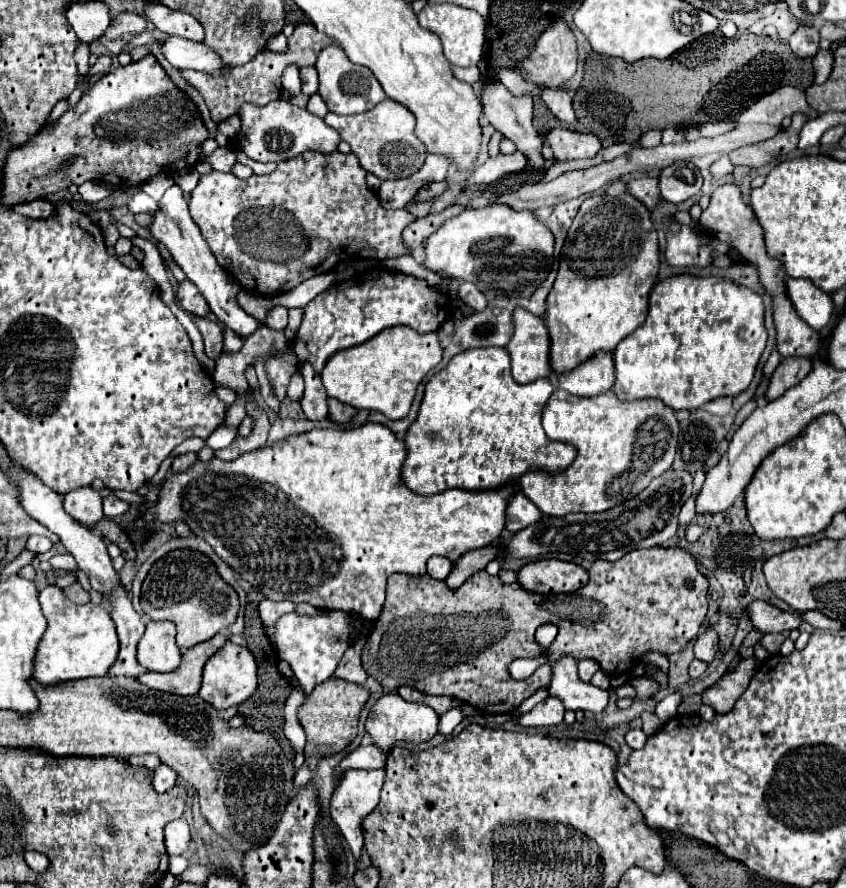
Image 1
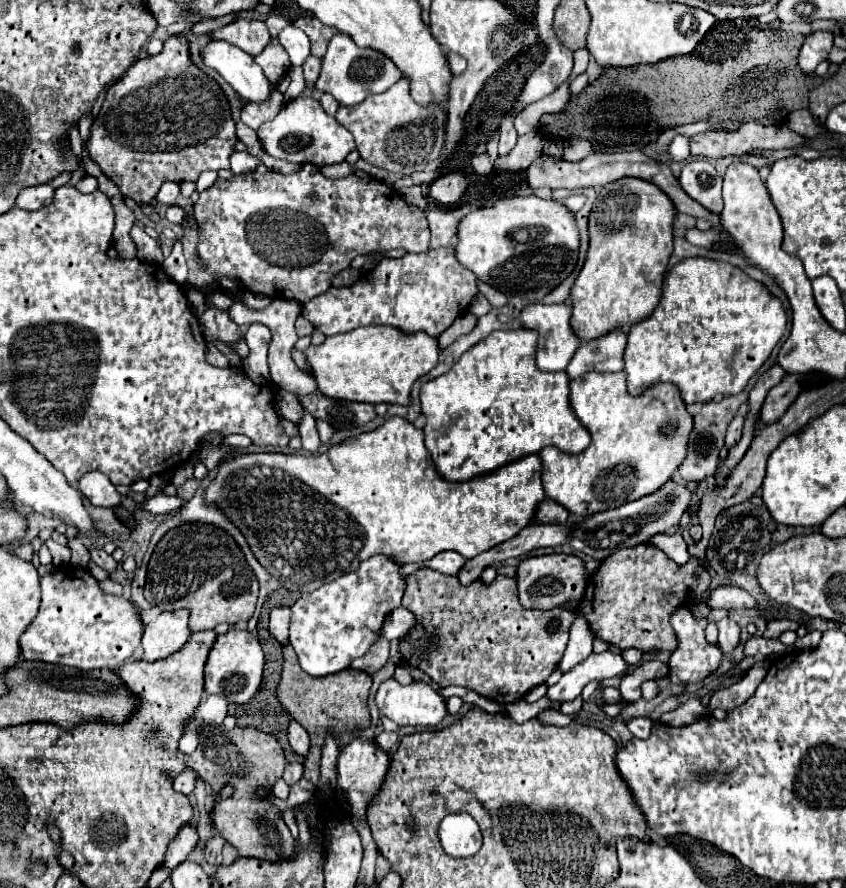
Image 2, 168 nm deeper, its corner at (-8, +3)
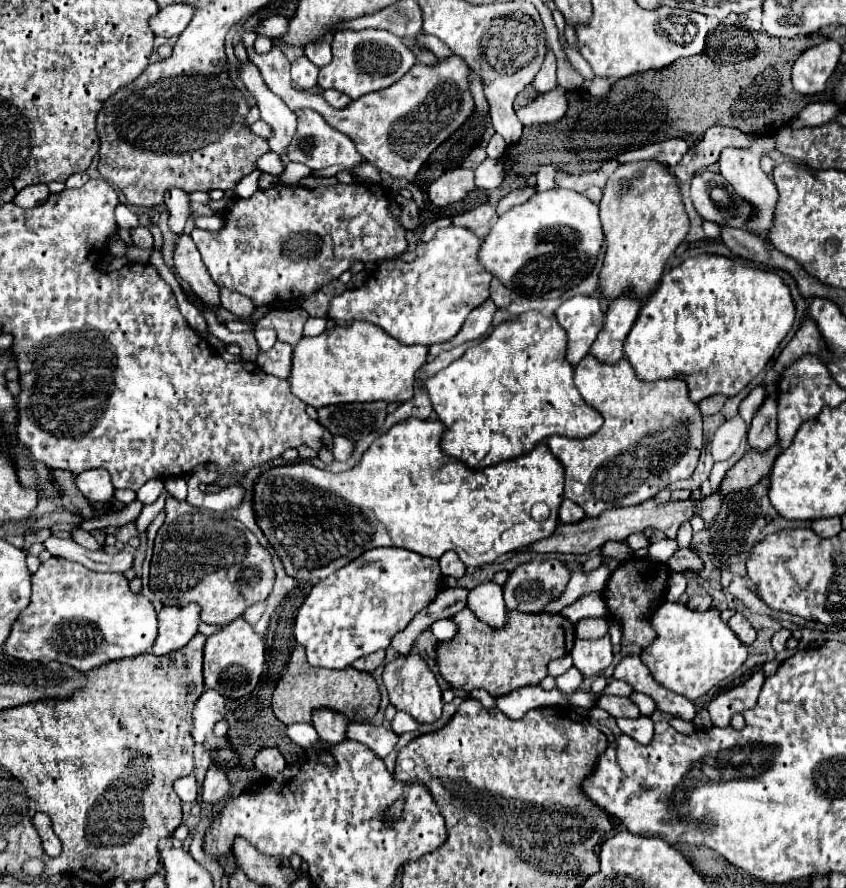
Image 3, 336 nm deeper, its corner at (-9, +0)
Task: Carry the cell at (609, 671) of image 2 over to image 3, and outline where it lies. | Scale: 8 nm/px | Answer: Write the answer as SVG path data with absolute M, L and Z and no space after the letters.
M605 635L599 641L577 639L571 651L571 657L573 657L573 665L581 671L585 679L601 675L609 665L613 665L613 651L611 651L609 635Z

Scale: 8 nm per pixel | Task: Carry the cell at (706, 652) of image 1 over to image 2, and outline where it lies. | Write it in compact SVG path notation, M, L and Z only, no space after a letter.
M724 618L718 622L718 630L720 630L718 646L724 654L730 654L740 644L740 626L734 620Z

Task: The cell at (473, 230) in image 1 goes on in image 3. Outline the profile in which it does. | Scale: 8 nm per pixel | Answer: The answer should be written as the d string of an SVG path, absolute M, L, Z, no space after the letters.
M549 189L499 215L479 245L477 261L515 295L557 299L591 273L601 247L599 207L575 191Z

